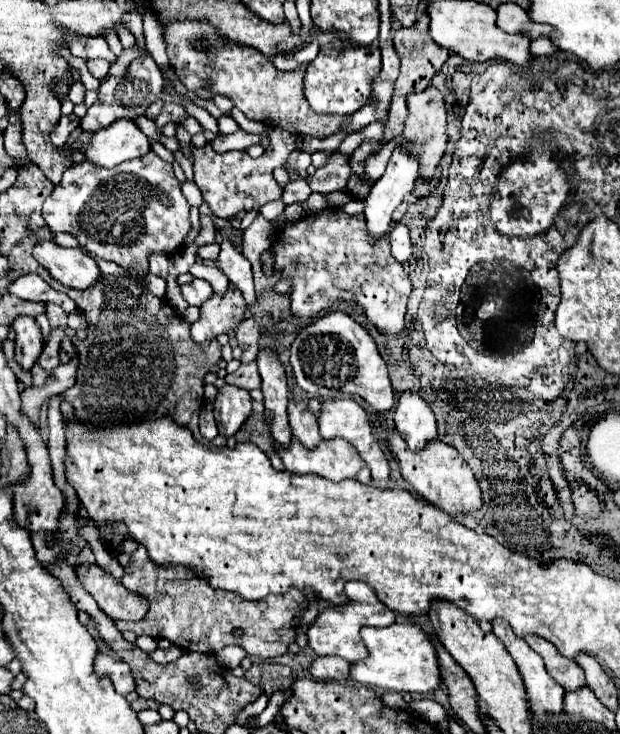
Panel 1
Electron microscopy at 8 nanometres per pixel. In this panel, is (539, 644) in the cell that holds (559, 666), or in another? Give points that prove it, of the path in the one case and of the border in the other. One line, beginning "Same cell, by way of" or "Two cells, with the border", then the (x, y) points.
Same cell, by way of (549, 656)

